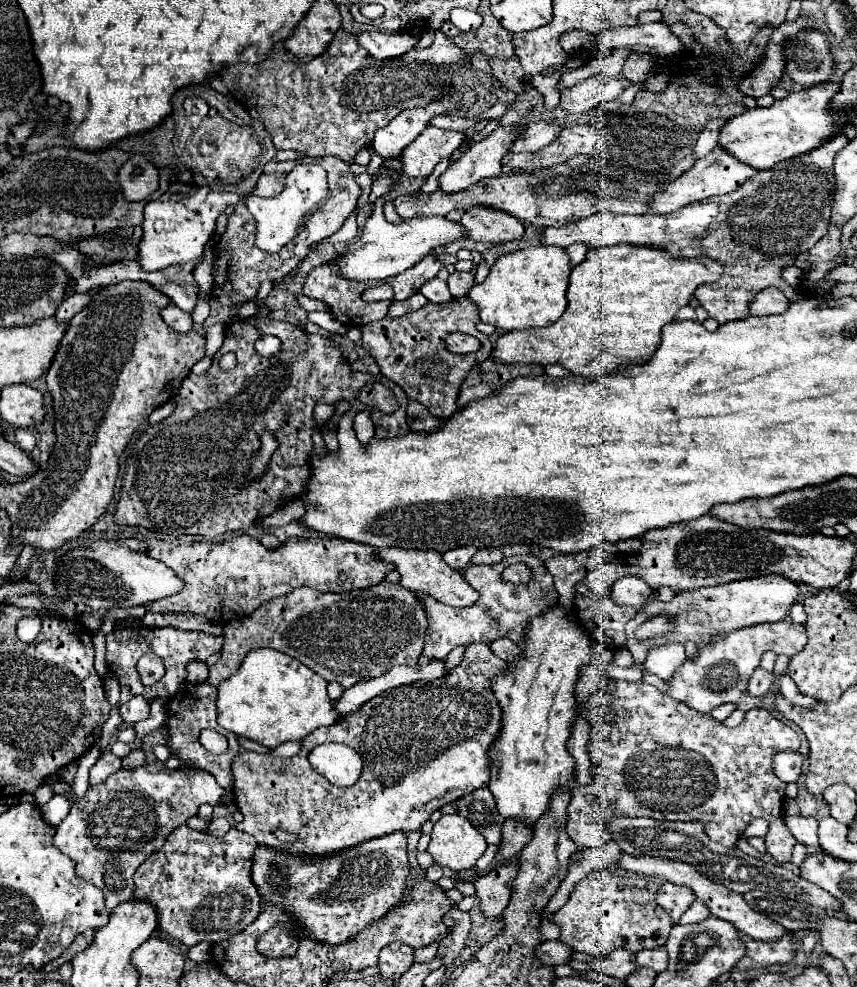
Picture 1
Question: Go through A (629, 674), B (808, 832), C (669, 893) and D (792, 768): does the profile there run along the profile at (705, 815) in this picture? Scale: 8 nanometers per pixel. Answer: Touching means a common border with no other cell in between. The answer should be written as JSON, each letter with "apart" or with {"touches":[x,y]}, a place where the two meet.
{"A":{"touches":[626,680]},"B":{"touches":[789,829]},"C":"apart","D":{"touches":[772,766]}}

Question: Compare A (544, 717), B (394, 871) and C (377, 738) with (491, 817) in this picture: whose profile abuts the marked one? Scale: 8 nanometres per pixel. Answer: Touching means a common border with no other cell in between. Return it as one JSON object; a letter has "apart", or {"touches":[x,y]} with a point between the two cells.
{"A":{"touches":[494,803]},"B":"apart","C":{"touches":[463,795]}}

